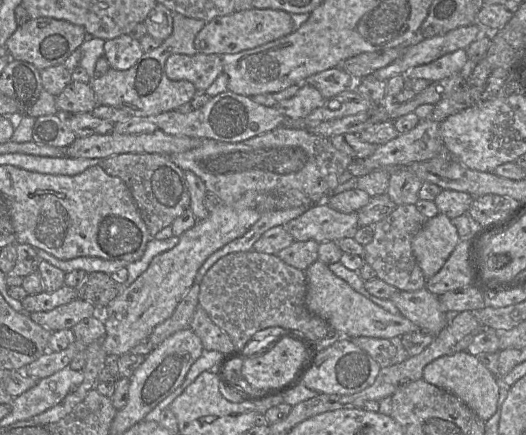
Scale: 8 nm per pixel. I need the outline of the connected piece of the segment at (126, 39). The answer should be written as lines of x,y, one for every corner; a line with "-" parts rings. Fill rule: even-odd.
128,34
106,40
104,43
104,57
110,68
115,70
131,68
142,55
139,41

